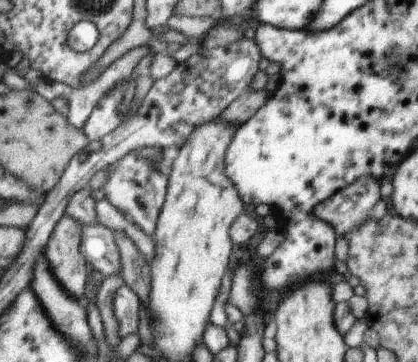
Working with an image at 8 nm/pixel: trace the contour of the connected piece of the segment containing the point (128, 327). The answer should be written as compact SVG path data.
M122 285L113 297L116 319L121 339L138 331L138 297L129 286Z

